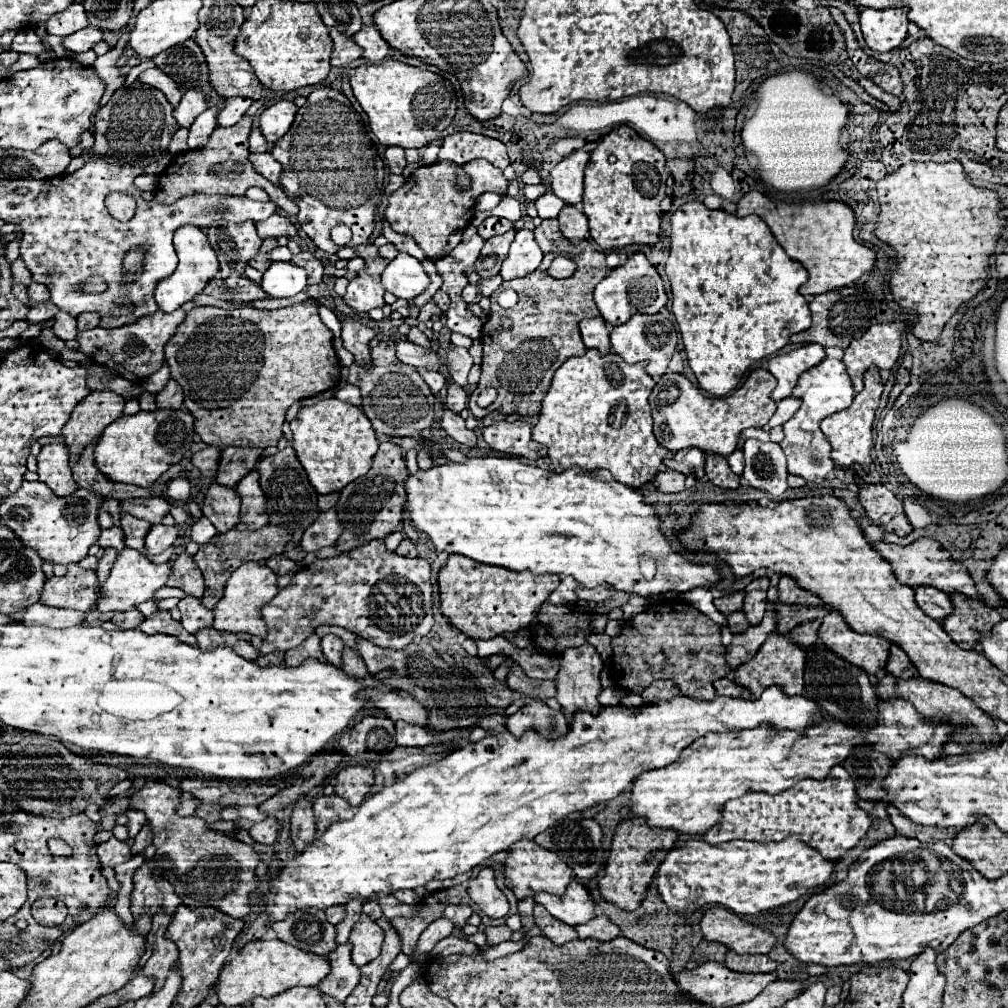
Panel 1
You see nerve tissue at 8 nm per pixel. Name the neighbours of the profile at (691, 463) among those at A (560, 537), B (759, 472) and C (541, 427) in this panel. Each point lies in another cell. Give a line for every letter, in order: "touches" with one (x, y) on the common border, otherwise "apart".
A: apart
B: apart
C: touches (668, 459)

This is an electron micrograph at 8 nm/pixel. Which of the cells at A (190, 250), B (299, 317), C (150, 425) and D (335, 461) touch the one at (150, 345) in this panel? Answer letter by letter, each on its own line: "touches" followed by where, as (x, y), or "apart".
A: touches (168, 312)
B: touches (172, 336)
C: apart
D: apart

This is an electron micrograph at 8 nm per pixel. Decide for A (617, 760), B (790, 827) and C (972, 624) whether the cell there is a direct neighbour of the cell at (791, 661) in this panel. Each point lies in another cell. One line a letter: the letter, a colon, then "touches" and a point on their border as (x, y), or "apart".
A: touches (781, 690)
B: apart
C: apart

